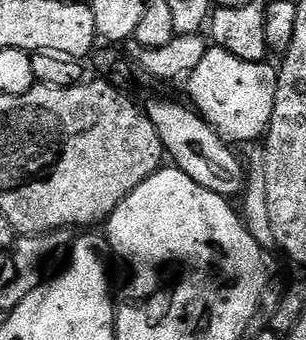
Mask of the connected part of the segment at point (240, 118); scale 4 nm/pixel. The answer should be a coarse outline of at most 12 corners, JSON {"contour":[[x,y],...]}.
{"contour":[[212,46],[191,105],[229,144],[263,139],[275,65]]}

